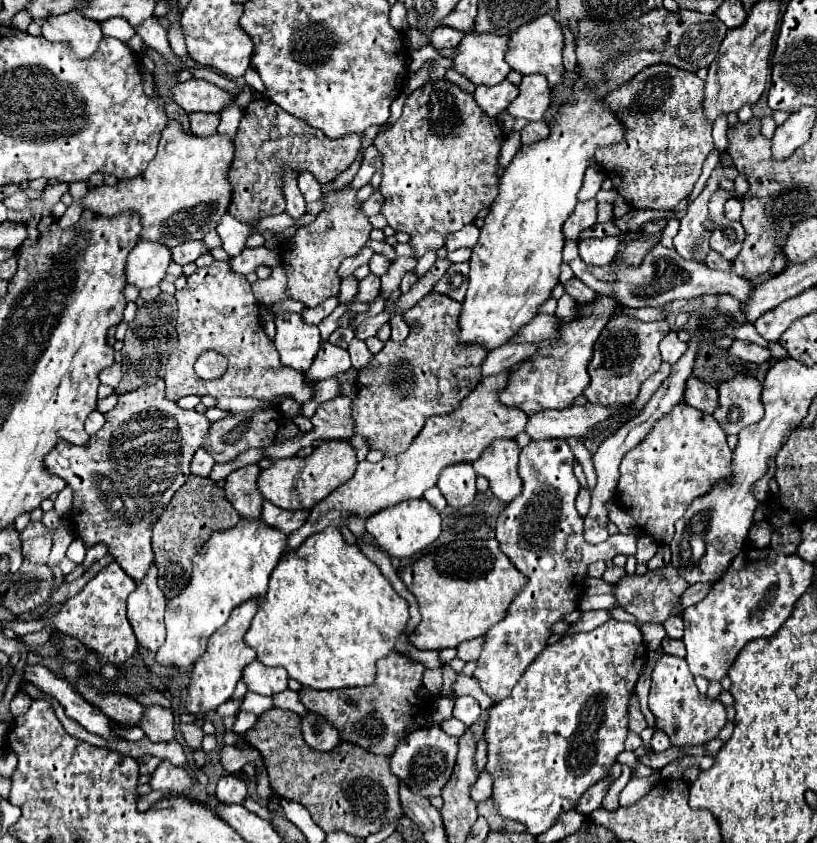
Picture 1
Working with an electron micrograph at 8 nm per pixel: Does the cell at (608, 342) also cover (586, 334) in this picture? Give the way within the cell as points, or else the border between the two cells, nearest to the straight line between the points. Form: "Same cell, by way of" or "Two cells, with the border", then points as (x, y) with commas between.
Two cells, with the border (583, 394), (591, 382), (587, 369), (593, 356), (594, 344), (602, 330), (606, 327), (608, 320), (614, 315)

